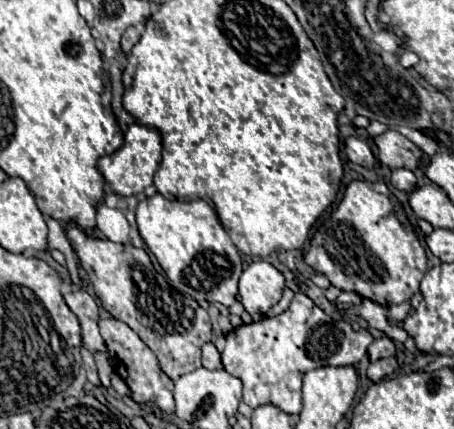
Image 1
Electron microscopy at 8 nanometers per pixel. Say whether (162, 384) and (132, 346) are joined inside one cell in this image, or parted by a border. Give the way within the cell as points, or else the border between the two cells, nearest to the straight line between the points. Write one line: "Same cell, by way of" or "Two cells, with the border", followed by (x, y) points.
Same cell, by way of (161, 385)

